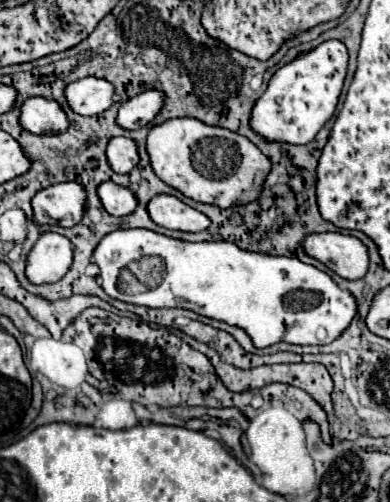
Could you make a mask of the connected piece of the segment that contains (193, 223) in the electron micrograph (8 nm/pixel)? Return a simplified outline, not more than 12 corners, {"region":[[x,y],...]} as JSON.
{"region":[[156,195],[154,223],[178,231],[204,231],[210,219],[172,195]]}

